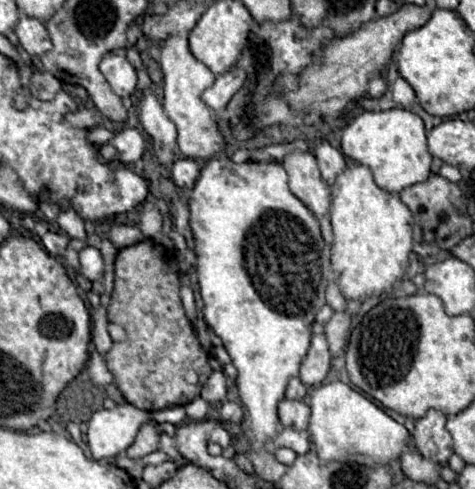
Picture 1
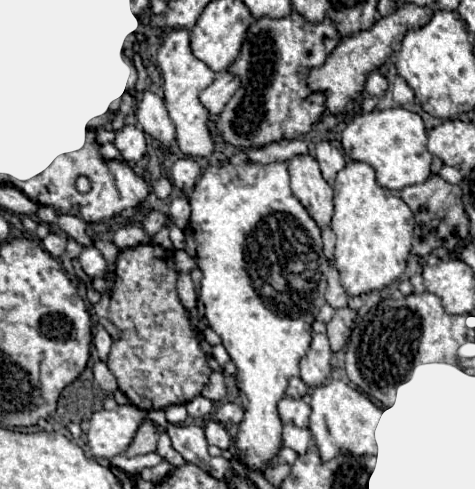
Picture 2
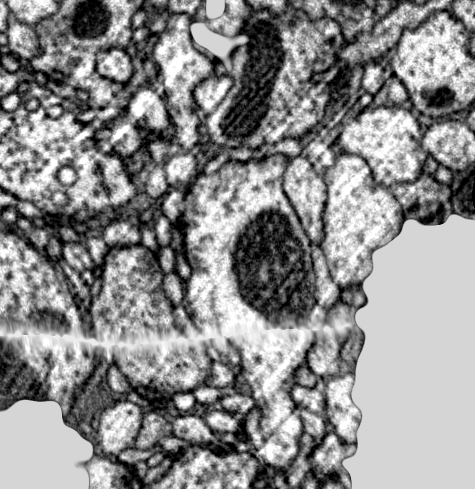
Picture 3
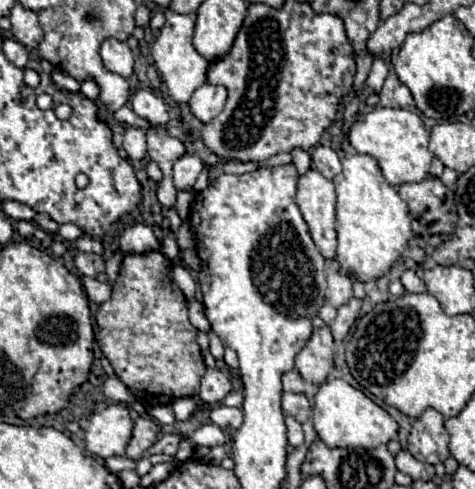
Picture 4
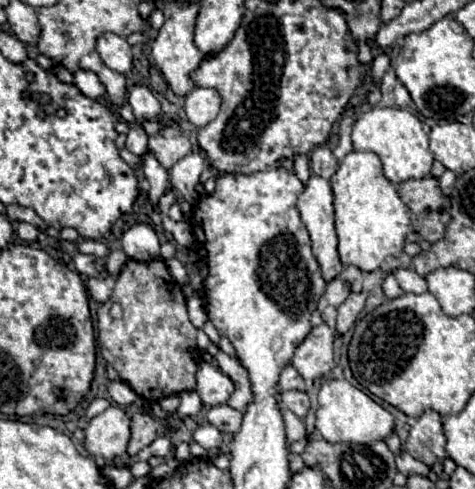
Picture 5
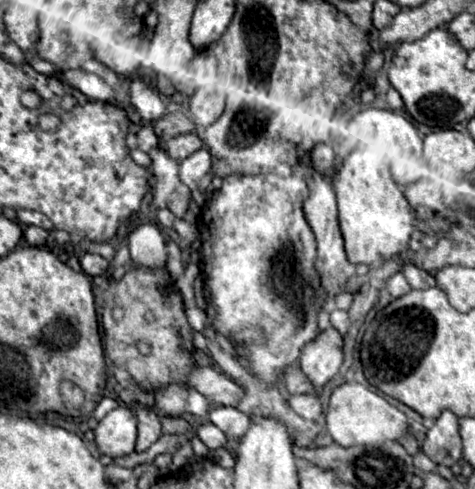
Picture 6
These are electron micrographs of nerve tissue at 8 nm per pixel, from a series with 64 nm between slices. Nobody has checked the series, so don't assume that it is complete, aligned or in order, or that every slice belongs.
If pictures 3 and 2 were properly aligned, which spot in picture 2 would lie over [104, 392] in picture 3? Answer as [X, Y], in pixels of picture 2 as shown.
[96, 395]

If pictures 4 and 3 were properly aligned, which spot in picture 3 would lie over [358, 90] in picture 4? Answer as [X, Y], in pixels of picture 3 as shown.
[354, 89]

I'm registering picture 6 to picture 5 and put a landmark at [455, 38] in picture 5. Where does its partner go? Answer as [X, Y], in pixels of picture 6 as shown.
[449, 49]

